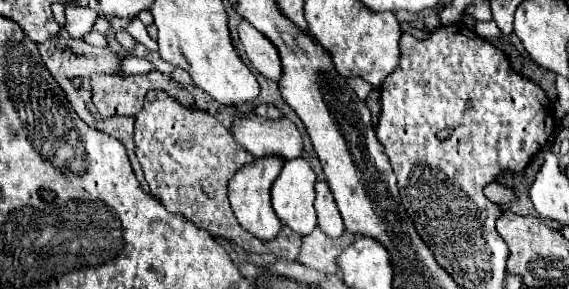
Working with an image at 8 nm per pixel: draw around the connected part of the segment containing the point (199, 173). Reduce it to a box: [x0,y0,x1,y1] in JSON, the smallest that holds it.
[134,91,302,259]

